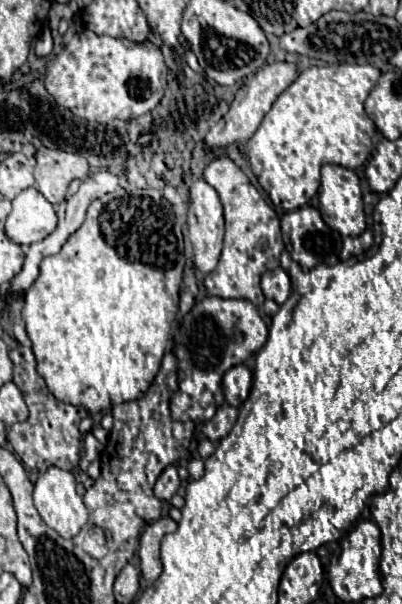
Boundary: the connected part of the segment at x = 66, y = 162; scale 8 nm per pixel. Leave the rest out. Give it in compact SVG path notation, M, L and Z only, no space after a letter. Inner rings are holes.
M39 148L35 160L35 188L51 204L59 204L65 200L65 192L71 180L85 178L89 174L89 164L79 154Z

